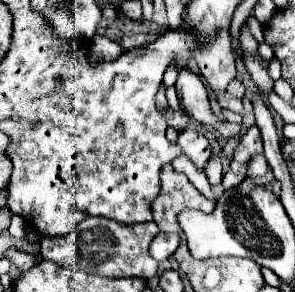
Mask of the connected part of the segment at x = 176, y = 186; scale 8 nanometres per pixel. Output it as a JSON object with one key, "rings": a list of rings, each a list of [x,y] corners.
{"rings":[[[165,165],[161,171],[161,193],[153,201],[153,217],[161,231],[167,231],[167,227],[177,225],[177,211],[191,207],[201,209],[209,213],[213,209],[213,201],[205,199],[191,183],[185,179],[185,175],[173,171],[171,165]]]}

